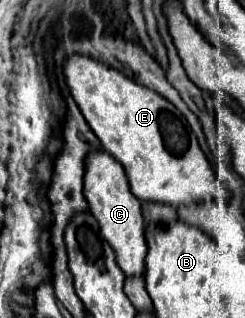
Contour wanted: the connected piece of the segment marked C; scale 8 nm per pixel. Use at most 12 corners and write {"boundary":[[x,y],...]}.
{"boundary":[[104,152],[86,158],[84,196],[126,278],[144,274],[138,198]]}

